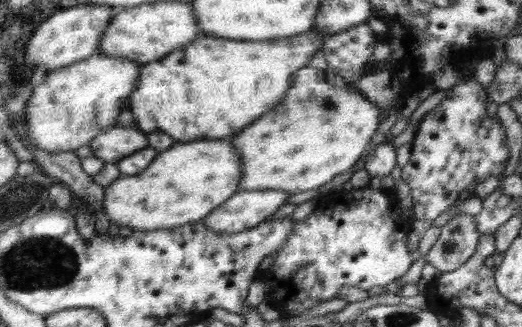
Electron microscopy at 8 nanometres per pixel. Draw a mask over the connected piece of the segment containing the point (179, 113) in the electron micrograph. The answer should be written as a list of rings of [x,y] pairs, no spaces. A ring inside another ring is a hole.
[[[313,28],[292,37],[267,41],[201,35],[181,50],[173,50],[155,62],[142,65],[139,85],[127,98],[127,108],[134,118],[132,126],[145,134],[161,131],[174,138],[175,142],[183,143],[231,138],[281,102],[287,88],[291,89],[293,85],[293,74],[309,64],[315,52],[322,50],[325,40]]]

